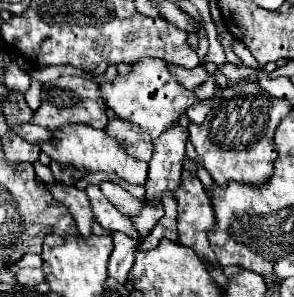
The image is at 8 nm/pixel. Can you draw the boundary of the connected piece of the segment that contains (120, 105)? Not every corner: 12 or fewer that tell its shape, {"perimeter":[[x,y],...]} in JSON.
{"perimeter":[[156,58],[102,84],[118,118],[156,140],[198,102]]}

